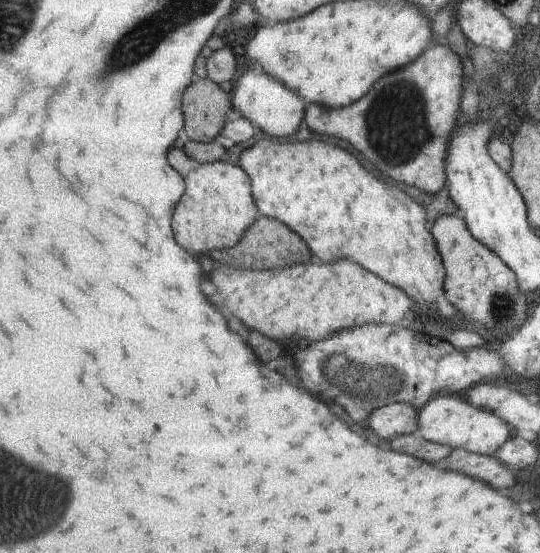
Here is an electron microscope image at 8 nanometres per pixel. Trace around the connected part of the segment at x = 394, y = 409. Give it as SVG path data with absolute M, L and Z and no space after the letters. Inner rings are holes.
M393 403L374 410L369 417L368 426L387 441L397 436L417 434L420 411L409 403Z

